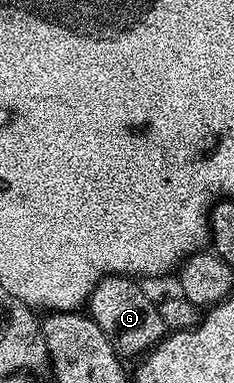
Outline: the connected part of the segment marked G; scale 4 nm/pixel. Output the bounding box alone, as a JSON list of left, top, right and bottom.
[86,276,166,357]

